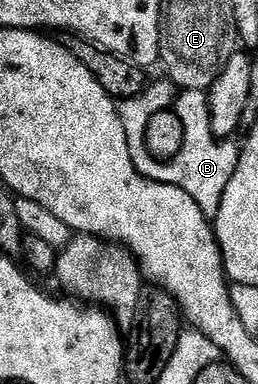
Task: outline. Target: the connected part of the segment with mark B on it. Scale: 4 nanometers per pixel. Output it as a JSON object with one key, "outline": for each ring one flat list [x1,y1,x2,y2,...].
{"outline":[[168,79,150,82,143,93,138,96,122,98,117,104,119,117,127,136,128,150,135,169,151,181,167,183,187,191,195,203,210,219,216,218,219,207,223,203,223,193,227,191,227,183,231,183,231,175,235,175,235,167,239,156,239,145,236,140,222,139,211,131,211,115,209,114,209,94,203,89,186,89,180,94,175,111,179,119,183,119,183,151,174,161,156,161,147,150,146,133,151,118,172,106,175,84]]}

